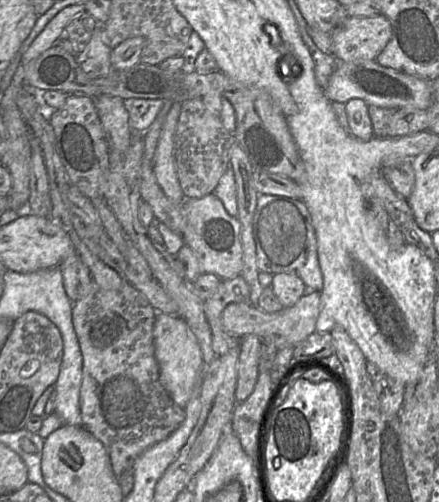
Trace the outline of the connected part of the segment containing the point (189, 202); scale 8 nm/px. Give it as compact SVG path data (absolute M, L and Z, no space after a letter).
M212 193L197 199L185 199L183 209L184 228L181 236L184 244L195 254L202 273L214 274L222 280L240 276L243 251L241 224L237 217L229 215L221 200Z

